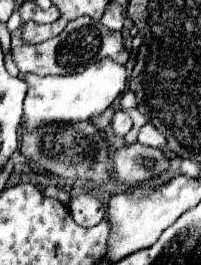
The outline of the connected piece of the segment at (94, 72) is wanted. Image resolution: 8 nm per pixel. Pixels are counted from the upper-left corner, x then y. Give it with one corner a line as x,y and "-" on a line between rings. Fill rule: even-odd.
103,58
83,70
81,74
69,76
37,76
27,74
27,96
25,96
25,130
35,130
43,122
81,122
89,120
95,114
105,112
119,94
127,88
127,66

